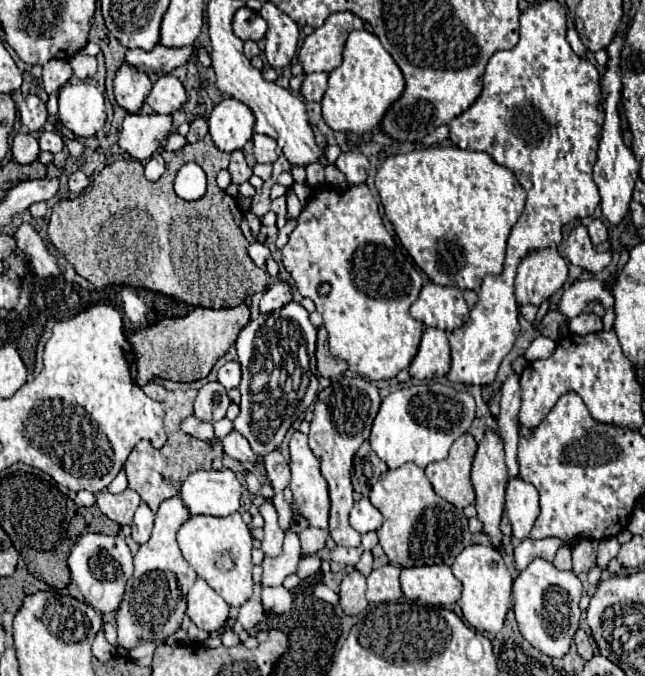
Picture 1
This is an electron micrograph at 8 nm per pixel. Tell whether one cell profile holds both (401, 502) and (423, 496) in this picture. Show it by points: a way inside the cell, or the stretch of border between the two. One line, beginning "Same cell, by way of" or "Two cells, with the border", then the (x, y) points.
Same cell, by way of (414, 495)

